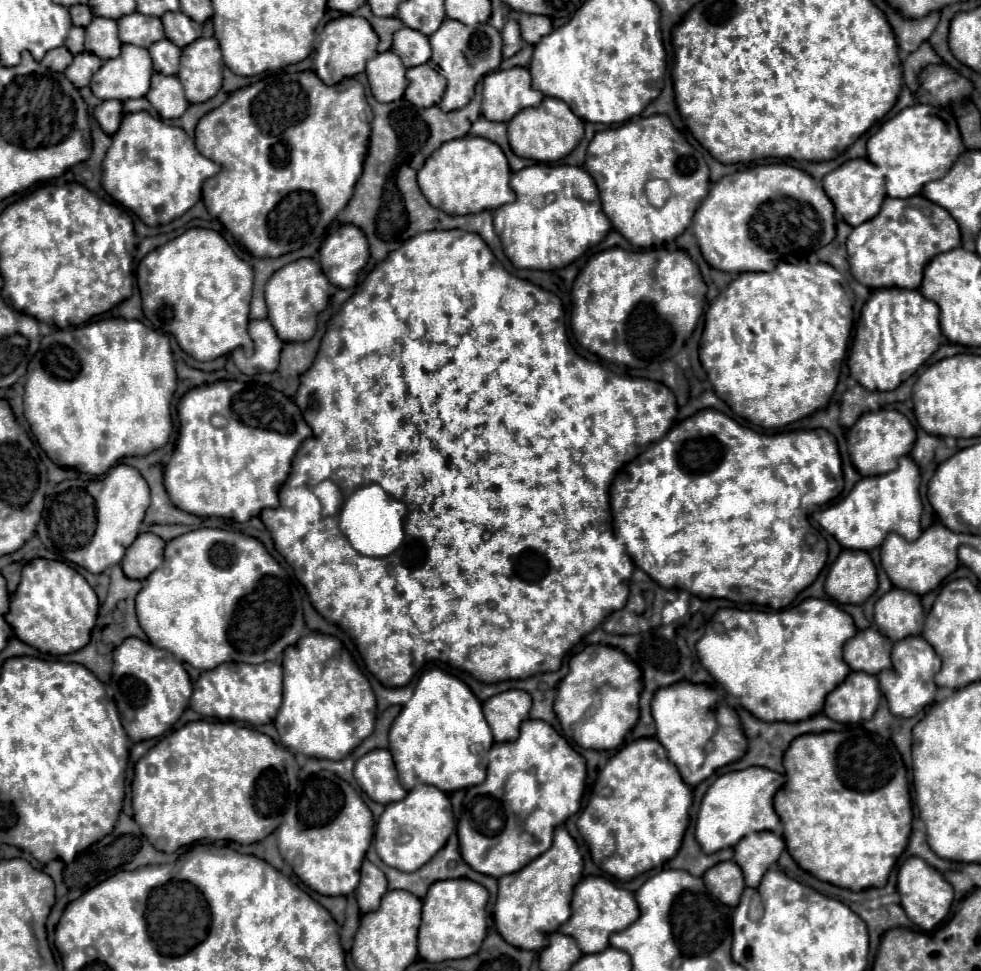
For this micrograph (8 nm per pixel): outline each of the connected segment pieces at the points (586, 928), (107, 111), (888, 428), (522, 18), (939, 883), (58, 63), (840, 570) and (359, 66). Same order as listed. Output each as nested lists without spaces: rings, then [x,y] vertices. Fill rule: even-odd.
[[[586,876],[574,888],[572,916],[560,928],[560,932],[566,936],[572,936],[584,954],[594,954],[608,948],[608,938],[612,932],[618,932],[630,926],[636,918],[638,918],[638,904],[632,892],[614,886],[610,880],[602,876]]]
[[[116,99],[104,100],[100,106],[94,108],[94,118],[100,124],[100,128],[108,136],[112,136],[122,120],[122,102]]]
[[[898,410],[868,412],[847,433],[848,452],[860,476],[880,476],[892,472],[898,466],[898,458],[908,456],[912,452],[914,442],[914,426]]]
[[[518,14],[518,24],[522,30],[522,38],[528,44],[538,44],[538,40],[552,32],[552,20],[548,16],[534,14]]]
[[[912,856],[908,858],[902,868],[898,870],[898,894],[900,894],[900,904],[906,910],[908,918],[922,930],[934,930],[946,916],[954,898],[952,886],[942,878],[942,874],[928,866],[922,858]]]
[[[62,46],[62,48],[50,50],[40,64],[42,64],[44,68],[54,70],[54,72],[64,72],[64,70],[70,66],[70,60],[72,60],[72,58],[74,58],[74,56]]]
[[[842,550],[830,566],[824,590],[840,604],[862,604],[878,588],[876,568],[862,550]]]
[[[342,16],[324,26],[324,32],[320,34],[320,44],[316,46],[312,72],[324,82],[324,84],[338,84],[344,78],[356,76],[364,70],[366,62],[376,56],[378,36],[372,30],[370,22],[360,16]]]

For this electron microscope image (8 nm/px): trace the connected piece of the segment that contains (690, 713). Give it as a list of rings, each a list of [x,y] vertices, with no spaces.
[[[692,682],[660,688],[652,698],[652,718],[656,722],[656,740],[666,748],[668,760],[680,768],[680,776],[688,786],[700,784],[716,768],[736,762],[746,752],[746,738],[738,714],[722,690]]]

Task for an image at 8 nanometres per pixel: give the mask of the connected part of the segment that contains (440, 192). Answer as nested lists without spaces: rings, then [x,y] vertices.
[[[464,136],[442,144],[442,148],[424,162],[418,170],[418,186],[434,208],[446,214],[466,216],[514,202],[516,196],[508,186],[510,174],[508,160],[498,144],[478,136]]]

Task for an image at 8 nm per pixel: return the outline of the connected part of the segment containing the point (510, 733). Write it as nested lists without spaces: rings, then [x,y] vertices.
[[[508,690],[488,698],[482,708],[494,732],[494,742],[506,742],[518,738],[520,724],[528,718],[532,708],[532,698],[524,690]]]

